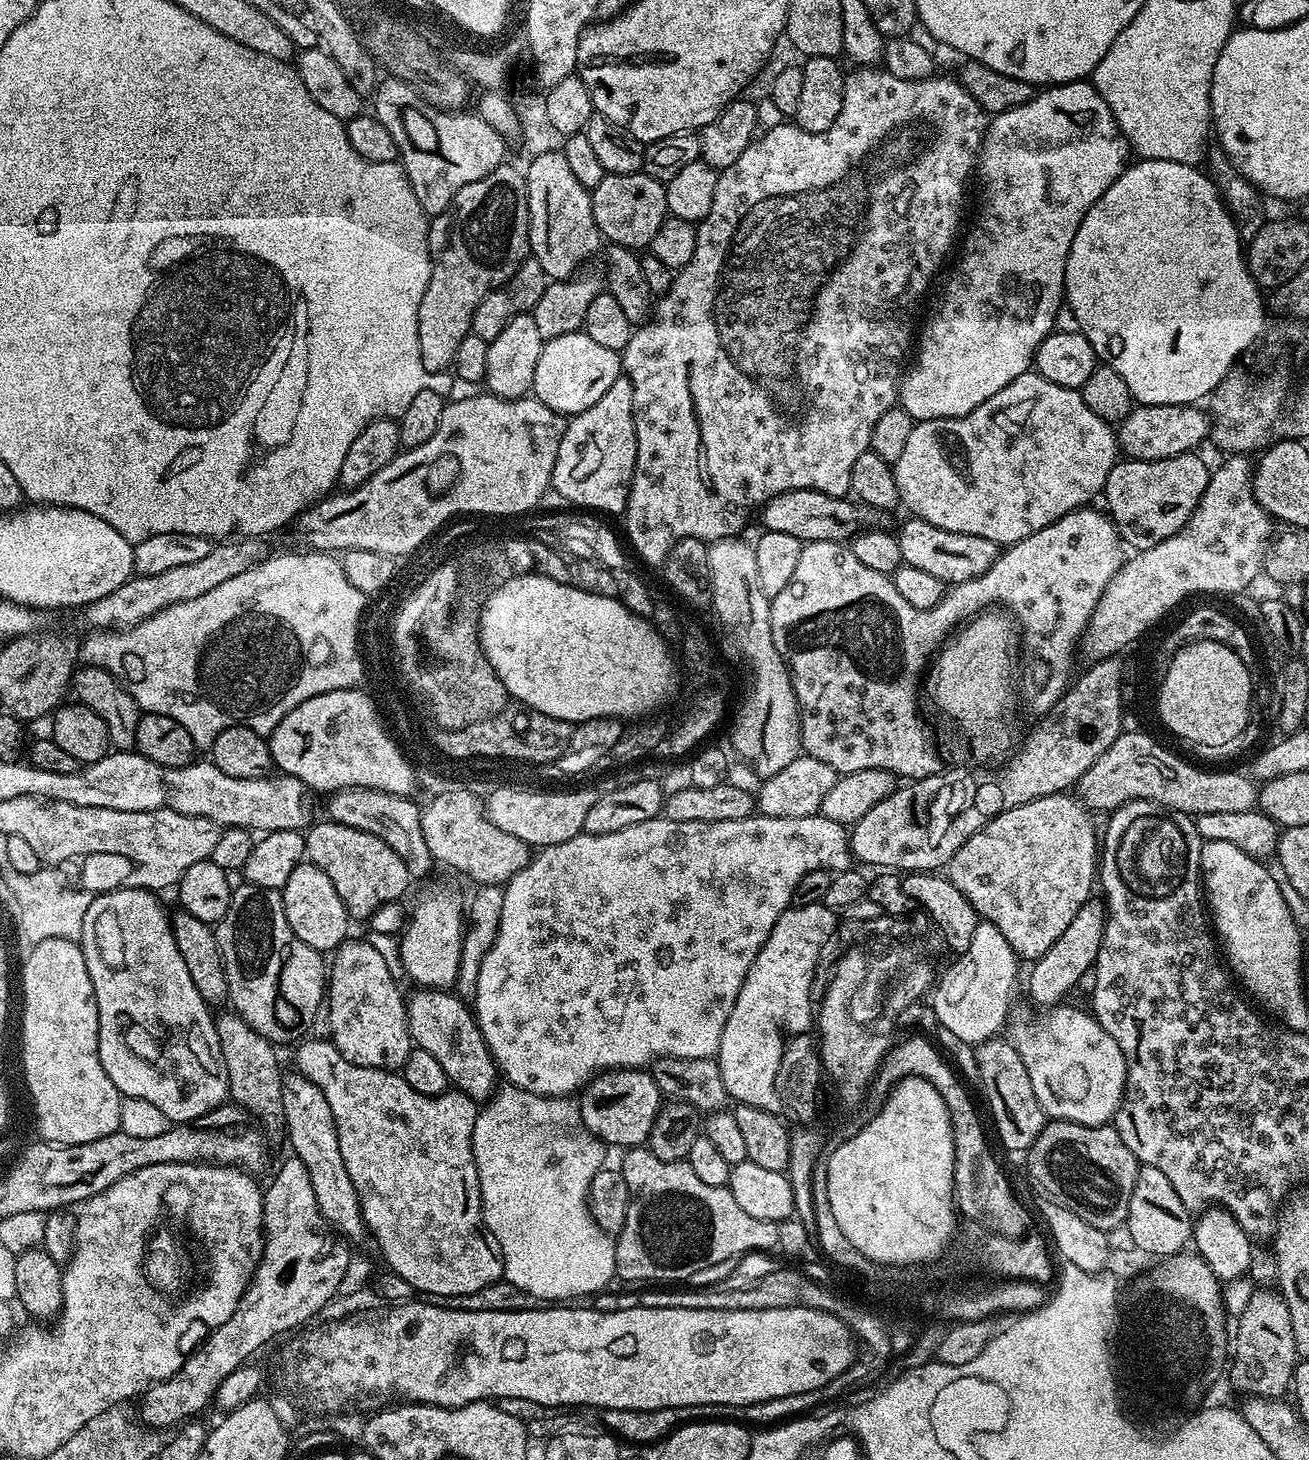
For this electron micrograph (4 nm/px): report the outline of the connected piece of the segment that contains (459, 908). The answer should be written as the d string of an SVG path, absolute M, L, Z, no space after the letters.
M428 884L410 904L410 915L400 940L404 972L420 988L453 987L460 973L460 955L466 931L466 900L452 884Z

